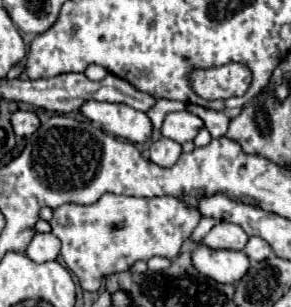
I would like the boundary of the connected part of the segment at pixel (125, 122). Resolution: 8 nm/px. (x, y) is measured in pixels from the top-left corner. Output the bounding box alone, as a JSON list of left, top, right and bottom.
[81,102,153,144]

